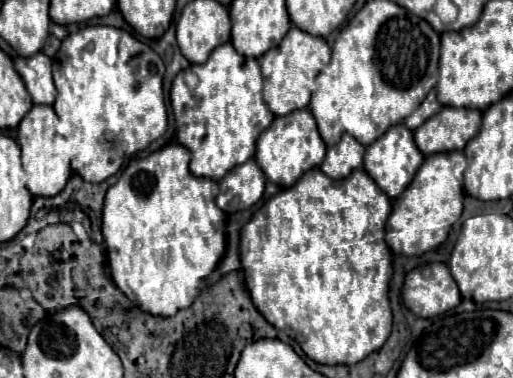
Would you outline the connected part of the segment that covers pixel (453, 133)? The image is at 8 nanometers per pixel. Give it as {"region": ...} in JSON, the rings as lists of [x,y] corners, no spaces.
{"region":[[[445,106],[415,130],[415,142],[423,156],[463,150],[481,126],[481,112],[471,108]]]}

